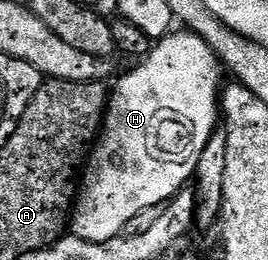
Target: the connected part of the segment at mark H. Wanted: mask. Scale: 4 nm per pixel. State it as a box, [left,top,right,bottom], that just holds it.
[72,33,224,236]

